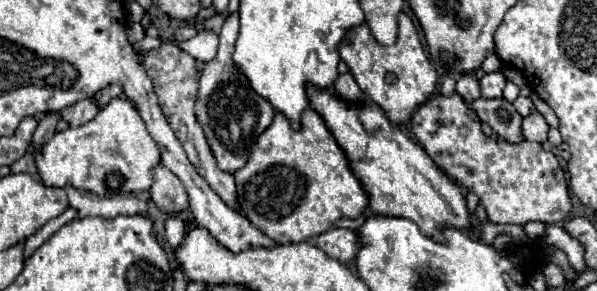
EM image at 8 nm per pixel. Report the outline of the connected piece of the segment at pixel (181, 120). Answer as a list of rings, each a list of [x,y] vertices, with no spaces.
[[[162,44],[160,48],[146,52],[144,68],[146,68],[146,74],[152,78],[154,92],[158,96],[158,104],[160,104],[170,128],[174,130],[176,138],[182,142],[192,166],[198,170],[198,174],[212,186],[212,190],[230,208],[238,208],[234,176],[228,174],[228,172],[222,172],[218,168],[218,164],[214,164],[214,154],[210,152],[210,144],[206,144],[206,136],[202,132],[202,126],[198,124],[198,120],[194,116],[194,104],[196,104],[196,94],[198,94],[198,66],[196,66],[196,60],[192,56],[188,56],[186,52],[182,52],[180,48],[172,46],[172,44]]]

